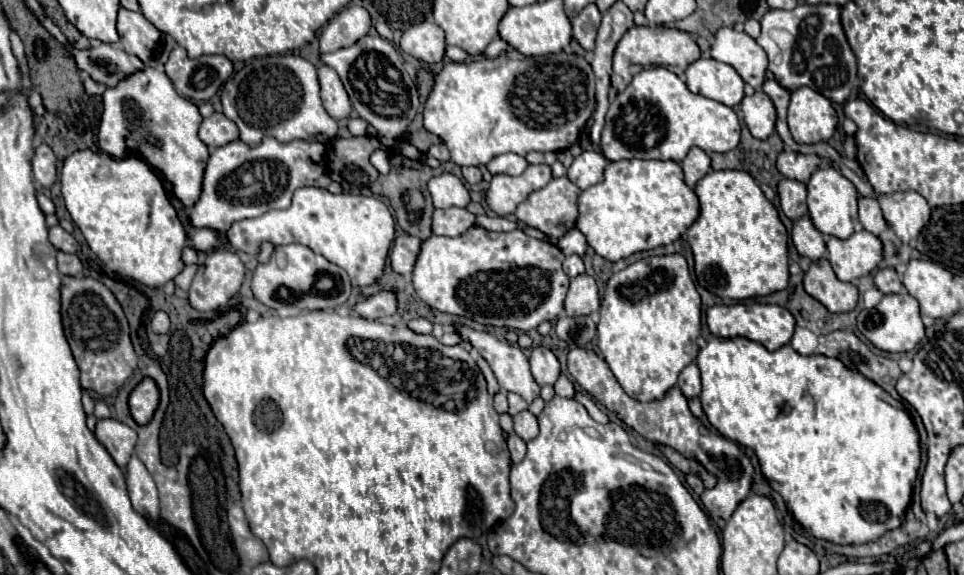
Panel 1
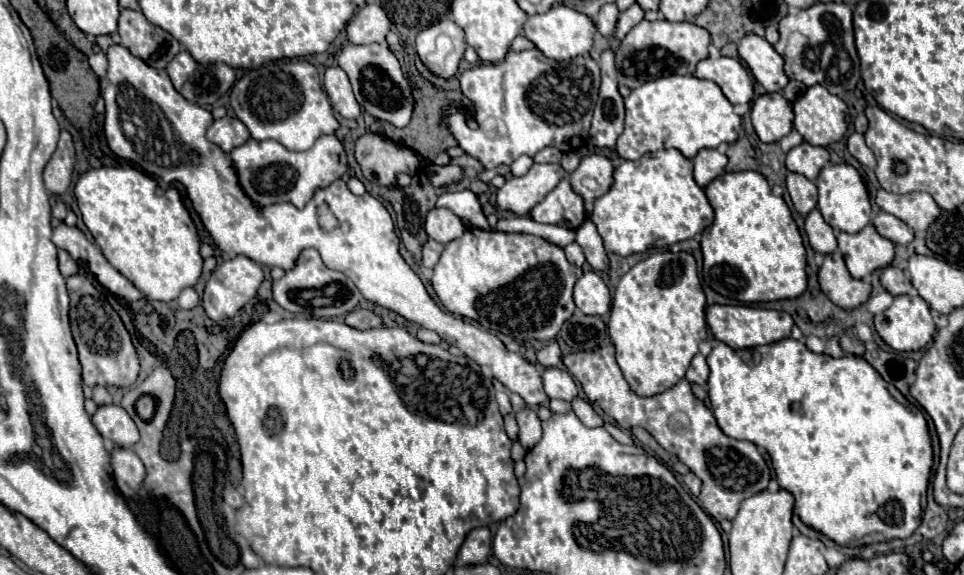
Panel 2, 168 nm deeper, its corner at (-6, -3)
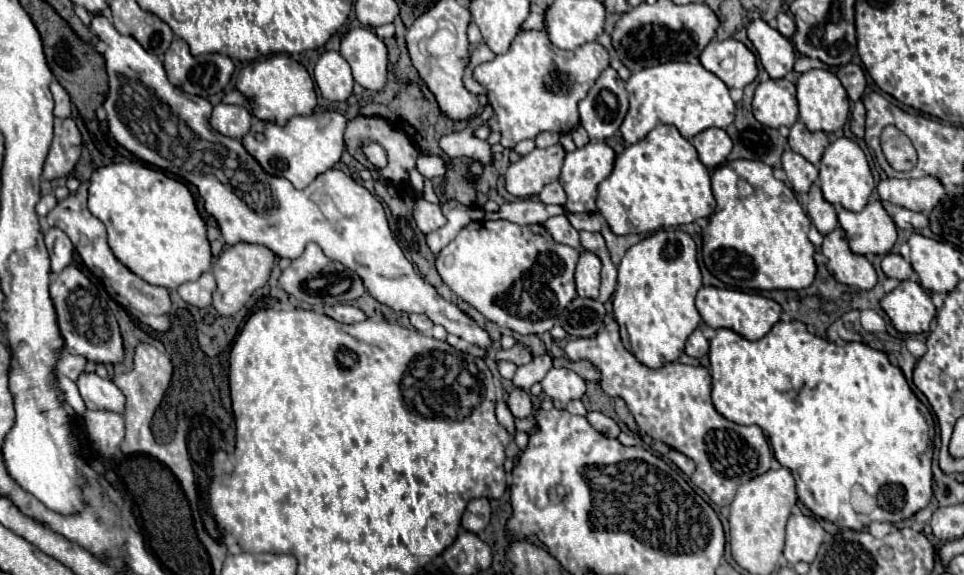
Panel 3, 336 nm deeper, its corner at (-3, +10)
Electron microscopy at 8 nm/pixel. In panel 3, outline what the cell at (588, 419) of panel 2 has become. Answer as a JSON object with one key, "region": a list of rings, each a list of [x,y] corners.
{"region":[[[589,412],[587,414],[587,420],[591,422],[591,426],[595,428],[595,430],[599,430],[603,436],[607,436],[607,438],[617,438],[619,436],[619,426],[609,418],[609,416],[603,416],[601,412]]]}

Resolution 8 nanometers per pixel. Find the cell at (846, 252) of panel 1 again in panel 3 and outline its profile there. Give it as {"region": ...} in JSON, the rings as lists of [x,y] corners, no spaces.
{"region":[[[879,200],[869,202],[861,212],[837,206],[837,218],[855,254],[887,254],[897,240],[895,222]]]}

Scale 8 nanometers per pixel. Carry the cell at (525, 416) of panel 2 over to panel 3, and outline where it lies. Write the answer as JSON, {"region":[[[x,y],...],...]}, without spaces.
{"region":[[[513,388],[511,390],[511,396],[509,396],[509,402],[507,404],[509,404],[511,414],[517,416],[517,418],[527,418],[533,412],[529,394],[525,390],[521,390],[521,388]]]}

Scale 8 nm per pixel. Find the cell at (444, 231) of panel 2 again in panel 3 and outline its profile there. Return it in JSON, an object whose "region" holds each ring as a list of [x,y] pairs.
{"region":[[[423,198],[417,200],[413,206],[413,220],[423,234],[429,234],[429,232],[433,232],[445,224],[445,216],[441,214],[441,206],[431,204]]]}

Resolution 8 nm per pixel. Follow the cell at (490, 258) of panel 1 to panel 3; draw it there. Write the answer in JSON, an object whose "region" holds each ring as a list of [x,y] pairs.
{"region":[[[481,220],[465,226],[457,238],[437,254],[437,272],[453,294],[479,310],[487,320],[519,334],[543,334],[557,324],[565,306],[575,298],[573,272],[577,260],[579,252],[555,242],[541,224],[519,226],[509,220]]]}

